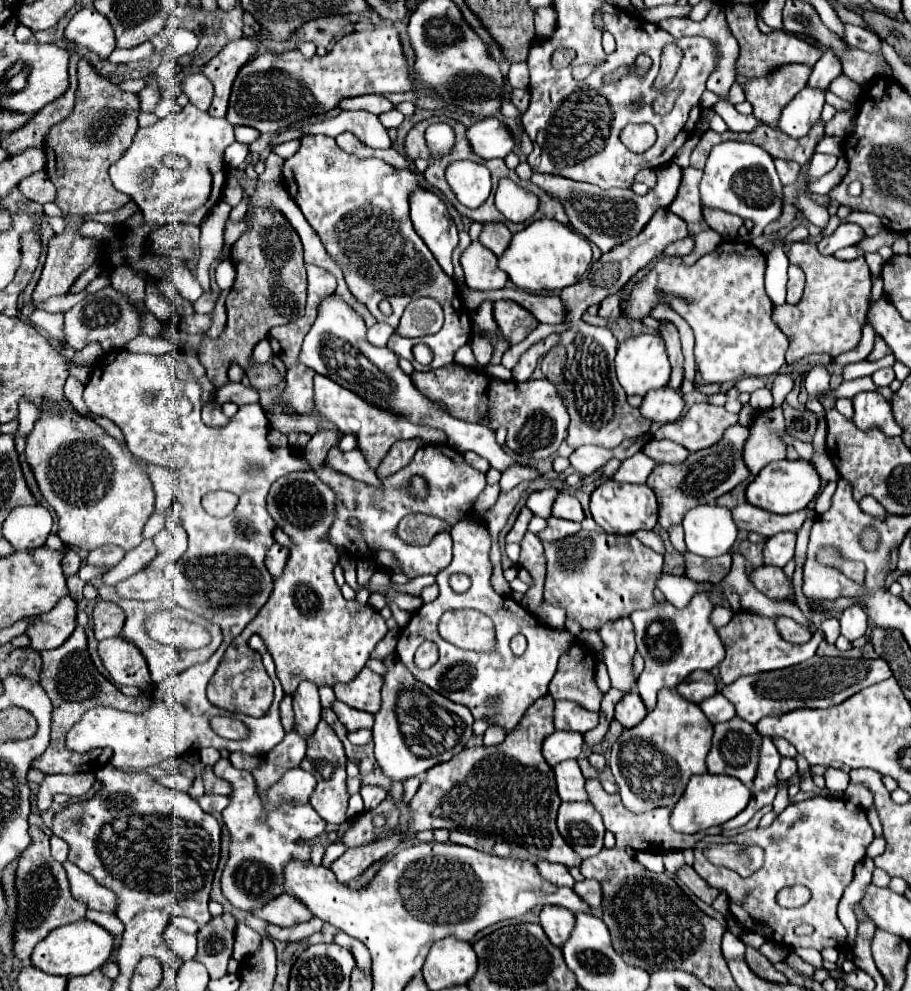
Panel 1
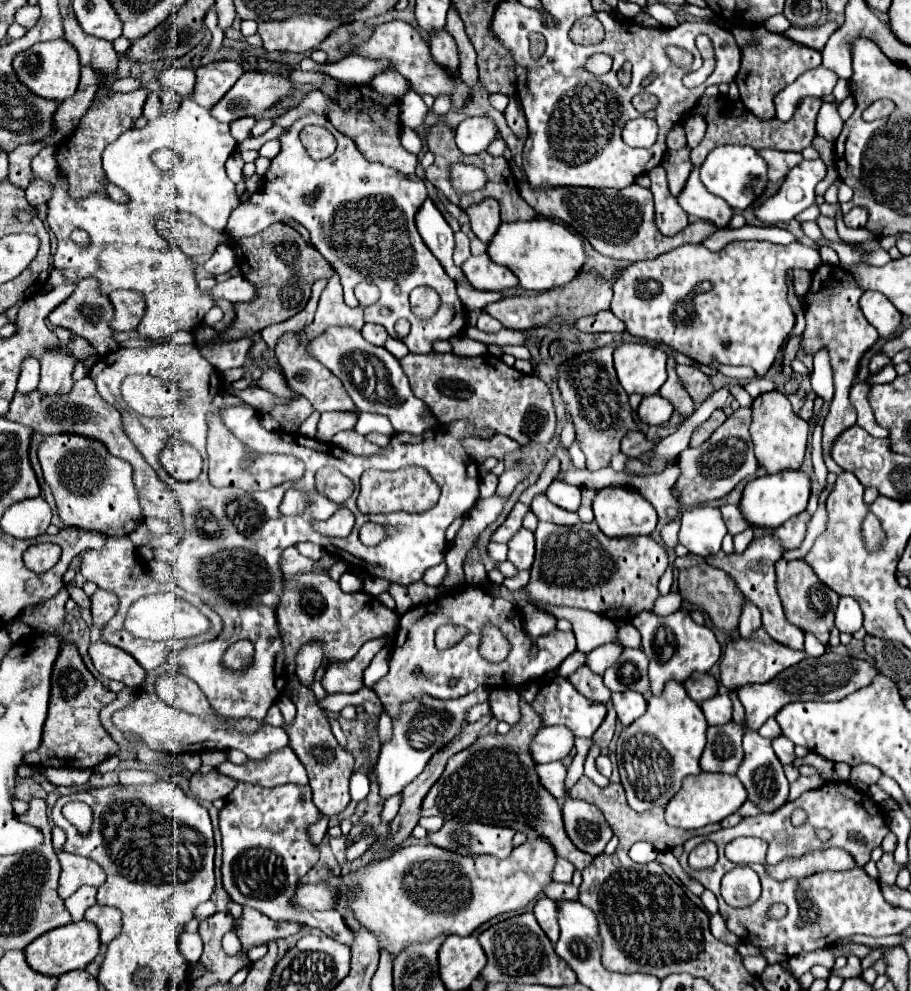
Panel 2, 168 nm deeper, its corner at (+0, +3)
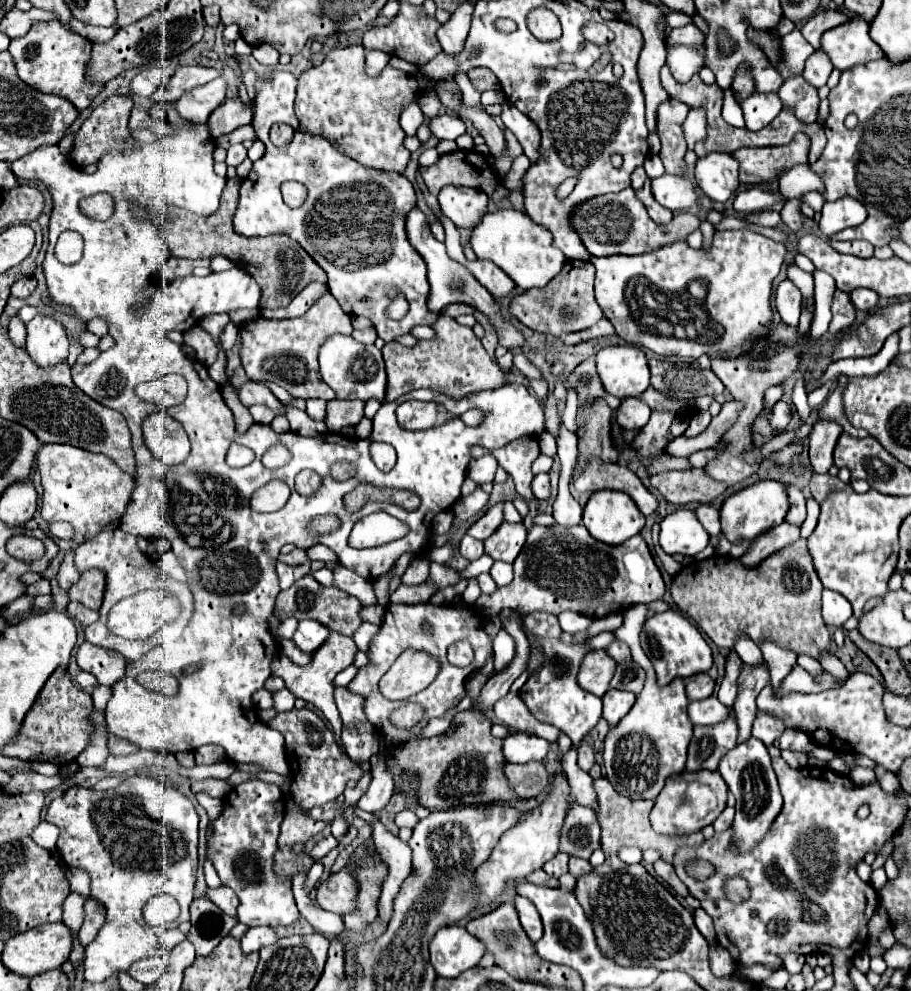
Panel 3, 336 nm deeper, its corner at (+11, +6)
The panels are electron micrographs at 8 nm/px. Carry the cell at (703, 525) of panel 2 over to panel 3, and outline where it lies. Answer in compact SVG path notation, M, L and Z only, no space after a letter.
M679 509L669 513L661 521L661 535L659 543L665 553L675 555L689 555L693 557L695 553L703 551L709 543L709 535L703 529L703 525L697 521L695 513L689 509Z

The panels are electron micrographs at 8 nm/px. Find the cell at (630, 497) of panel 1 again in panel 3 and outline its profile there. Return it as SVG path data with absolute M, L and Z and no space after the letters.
M595 491L583 509L583 525L597 541L619 545L643 529L645 517L627 493Z

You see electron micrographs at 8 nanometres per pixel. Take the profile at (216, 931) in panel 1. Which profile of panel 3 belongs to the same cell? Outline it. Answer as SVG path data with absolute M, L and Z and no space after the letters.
M199 897L191 903L191 931L187 939L195 945L197 955L209 955L237 923L237 917L227 917L207 897Z

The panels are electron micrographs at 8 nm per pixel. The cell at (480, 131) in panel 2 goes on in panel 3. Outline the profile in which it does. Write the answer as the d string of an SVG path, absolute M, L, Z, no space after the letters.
M437 115L429 121L429 129L437 139L457 139L467 131L457 115Z

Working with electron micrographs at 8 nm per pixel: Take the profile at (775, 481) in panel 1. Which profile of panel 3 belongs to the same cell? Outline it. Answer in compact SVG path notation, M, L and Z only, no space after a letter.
M759 481L751 487L741 489L739 493L725 499L725 503L719 509L721 523L723 523L723 537L727 537L731 543L739 543L739 539L753 541L767 529L783 523L785 515L789 511L789 497L785 493L785 485L779 481Z

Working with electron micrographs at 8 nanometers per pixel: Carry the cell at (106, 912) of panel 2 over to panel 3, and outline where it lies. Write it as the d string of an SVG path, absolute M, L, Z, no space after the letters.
M87 899L87 903L85 903L85 921L79 929L81 945L89 945L97 937L99 929L103 927L103 921L105 921L103 905L99 905L99 901L95 903L95 899Z

